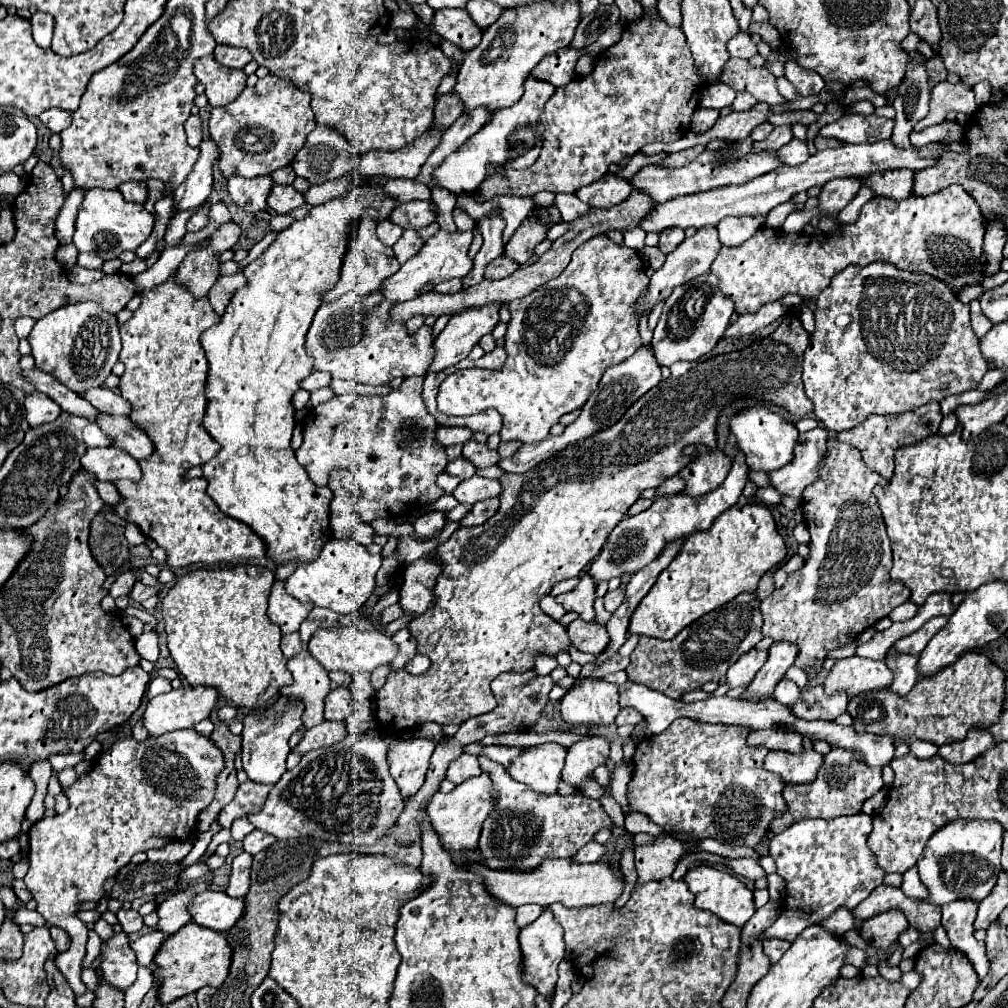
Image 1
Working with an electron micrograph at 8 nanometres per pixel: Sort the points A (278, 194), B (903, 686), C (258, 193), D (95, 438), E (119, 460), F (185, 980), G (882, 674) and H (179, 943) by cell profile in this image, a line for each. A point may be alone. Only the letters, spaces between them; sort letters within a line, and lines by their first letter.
A
B
C
D
E
F H
G

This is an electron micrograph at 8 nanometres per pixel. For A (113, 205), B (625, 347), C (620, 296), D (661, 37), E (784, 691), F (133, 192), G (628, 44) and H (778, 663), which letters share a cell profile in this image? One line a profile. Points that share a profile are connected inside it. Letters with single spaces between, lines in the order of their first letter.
A
B C
D G
E
F
H

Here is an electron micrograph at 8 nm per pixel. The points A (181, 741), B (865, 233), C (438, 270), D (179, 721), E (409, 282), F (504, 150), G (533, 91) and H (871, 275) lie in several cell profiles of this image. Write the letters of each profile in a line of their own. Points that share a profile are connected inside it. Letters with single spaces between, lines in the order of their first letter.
A
B
C E
D
F G
H

